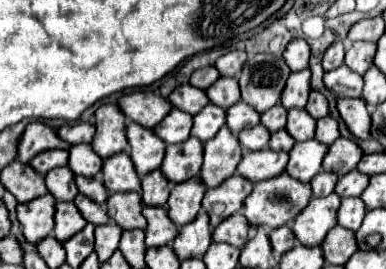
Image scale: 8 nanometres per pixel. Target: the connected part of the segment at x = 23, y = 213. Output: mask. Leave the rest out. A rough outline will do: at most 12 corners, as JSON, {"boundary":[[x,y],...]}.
{"boundary":[[54,198],[16,206],[26,242],[38,244],[54,228]]}

